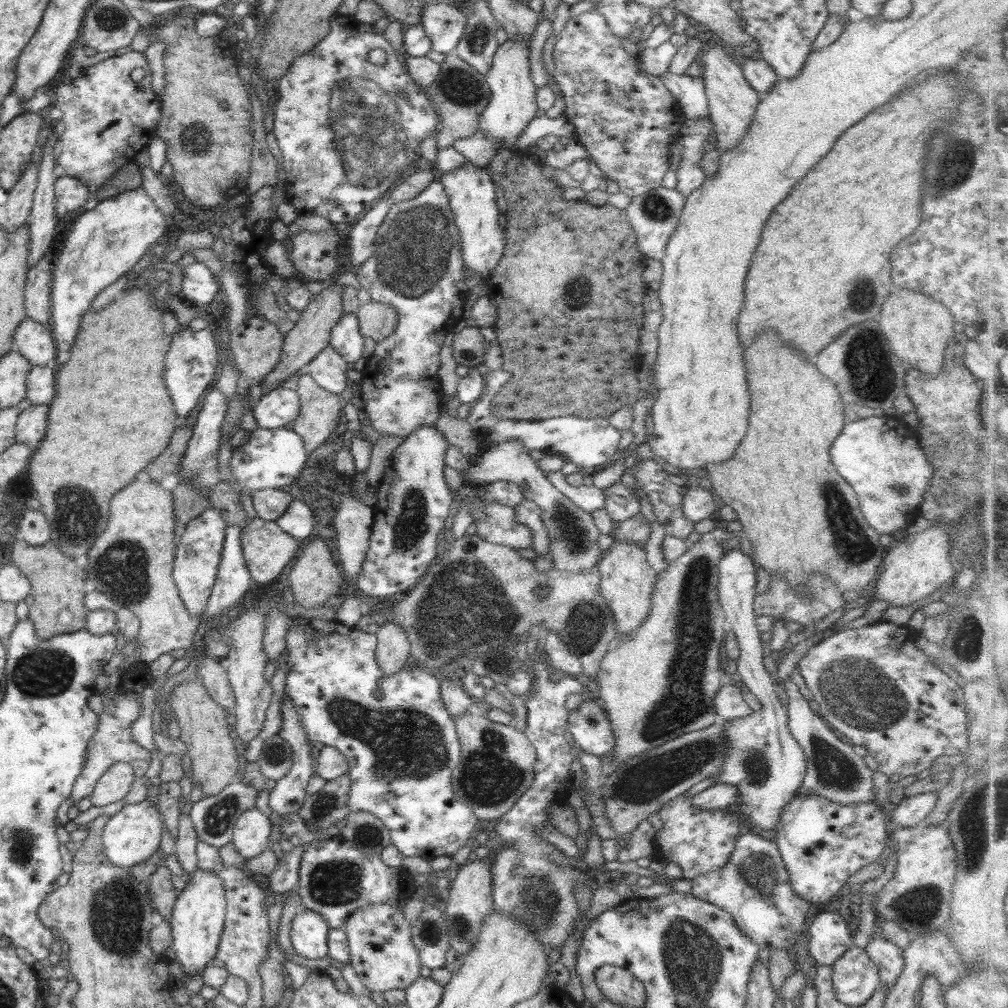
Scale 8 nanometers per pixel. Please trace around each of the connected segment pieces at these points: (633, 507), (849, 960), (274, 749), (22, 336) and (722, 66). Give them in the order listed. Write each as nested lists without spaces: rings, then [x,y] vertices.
[[[619,481],[604,490],[605,509],[616,524],[629,520],[640,512],[639,497],[624,482]]]
[[[857,945],[851,946],[831,967],[836,998],[847,1007],[866,1004],[881,986],[878,967]]]
[[[274,734],[264,742],[255,763],[267,779],[279,781],[289,773],[292,766],[292,749],[286,740]]]
[[[27,317],[16,327],[13,339],[14,348],[32,367],[56,366],[58,350],[49,326]]]
[[[715,43],[714,47],[704,51],[703,55],[698,56],[697,60],[702,66],[701,79],[704,80],[705,93],[709,104],[708,111],[712,123],[714,123],[716,150],[728,152],[728,150],[736,148],[748,132],[748,126],[752,124],[760,102],[758,92],[751,87],[741,71],[741,66],[728,56],[721,43]]]

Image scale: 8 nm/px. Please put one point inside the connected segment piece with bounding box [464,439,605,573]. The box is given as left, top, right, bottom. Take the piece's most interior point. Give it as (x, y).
(574, 536)

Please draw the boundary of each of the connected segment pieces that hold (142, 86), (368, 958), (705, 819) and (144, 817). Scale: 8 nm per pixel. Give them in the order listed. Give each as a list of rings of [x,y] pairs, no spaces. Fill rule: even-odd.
[[[126,50],[123,55],[114,55],[95,65],[82,68],[81,76],[72,79],[69,84],[61,84],[56,88],[52,96],[52,105],[62,111],[56,162],[64,168],[68,177],[86,184],[91,195],[98,192],[102,184],[110,180],[121,166],[134,163],[135,157],[147,147],[156,132],[162,111],[160,111],[160,97],[152,90],[151,82],[152,71],[143,53]],[[134,68],[143,68],[146,71],[142,81],[135,82],[130,77]]]
[[[385,902],[378,904],[367,904],[357,908],[346,919],[345,930],[352,964],[356,974],[368,990],[371,992],[388,992],[388,990],[406,990],[419,976],[422,966],[418,949],[413,945],[411,939],[411,923],[406,919],[401,906],[390,906]]]
[[[682,793],[681,795],[678,795],[677,797],[674,797],[672,800],[669,800],[658,812],[658,816],[660,816],[660,820],[664,823],[662,828],[660,830],[655,832],[655,839],[654,839],[654,848],[659,853],[662,854],[663,857],[660,857],[658,859],[665,859],[668,863],[674,862],[674,864],[678,864],[680,868],[682,868],[682,879],[686,879],[689,881],[692,881],[692,879],[696,879],[699,875],[704,875],[711,870],[718,870],[719,868],[722,868],[731,857],[732,851],[734,850],[736,841],[738,840],[738,837],[740,836],[740,822],[738,821],[740,814],[737,812],[736,809],[733,807],[726,807],[723,809],[699,809],[698,807],[695,807],[691,803],[691,797],[686,796],[686,793]]]
[[[147,799],[142,802],[125,804],[118,813],[109,817],[102,838],[105,855],[116,865],[130,868],[150,855],[158,852],[162,840],[162,822],[160,812]]]

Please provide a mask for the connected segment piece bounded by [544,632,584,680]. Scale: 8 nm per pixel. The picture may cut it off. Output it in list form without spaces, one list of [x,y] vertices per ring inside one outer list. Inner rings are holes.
[[[548,632],[544,650],[547,653],[547,660],[553,669],[564,671],[566,676],[584,680],[581,661],[571,653],[571,650],[563,645],[556,632]]]

